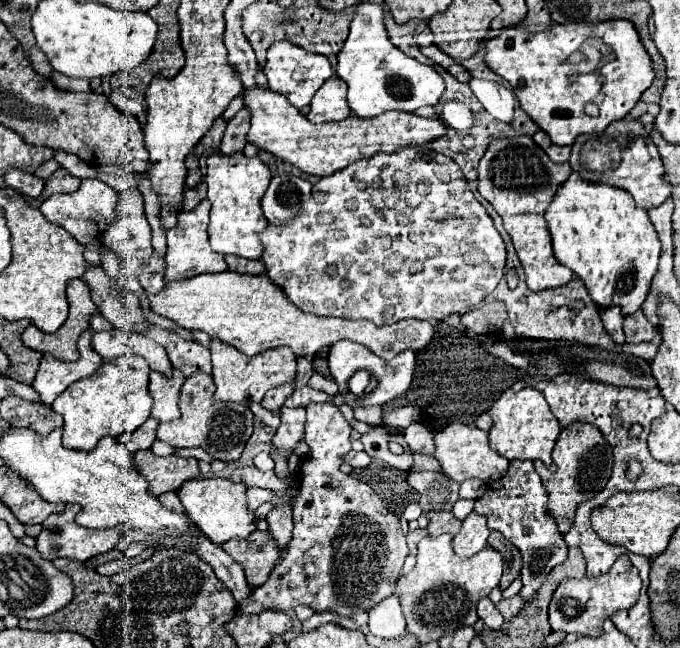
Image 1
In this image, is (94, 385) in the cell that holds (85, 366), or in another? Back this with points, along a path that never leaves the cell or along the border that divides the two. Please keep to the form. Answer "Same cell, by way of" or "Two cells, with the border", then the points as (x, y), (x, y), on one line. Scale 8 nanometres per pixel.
Two cells, with the border (51, 405), (55, 398), (58, 398), (71, 384), (95, 374), (104, 361)

